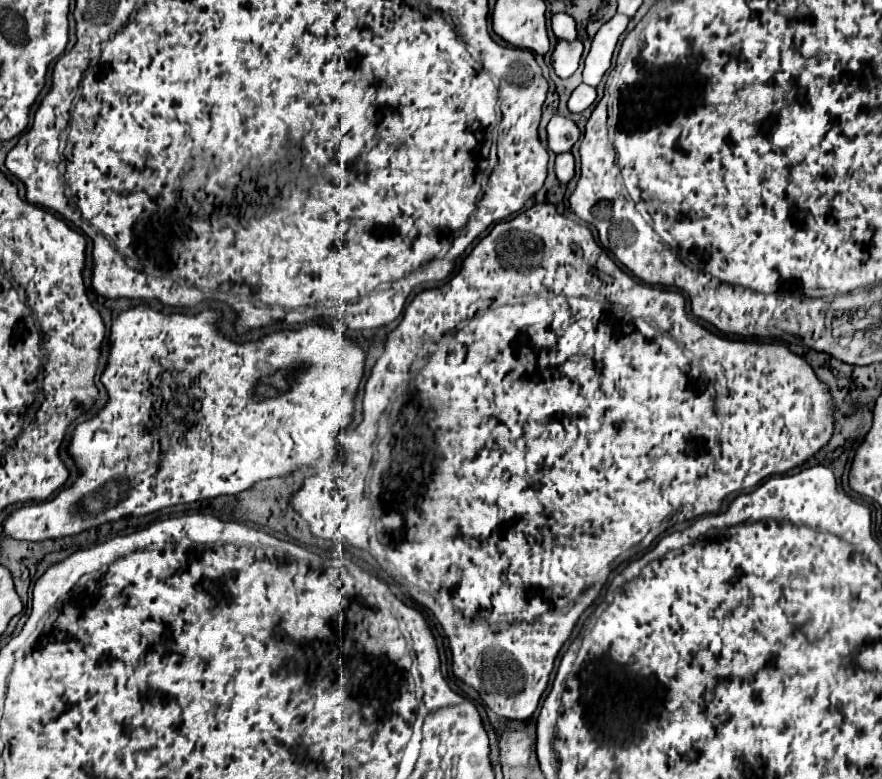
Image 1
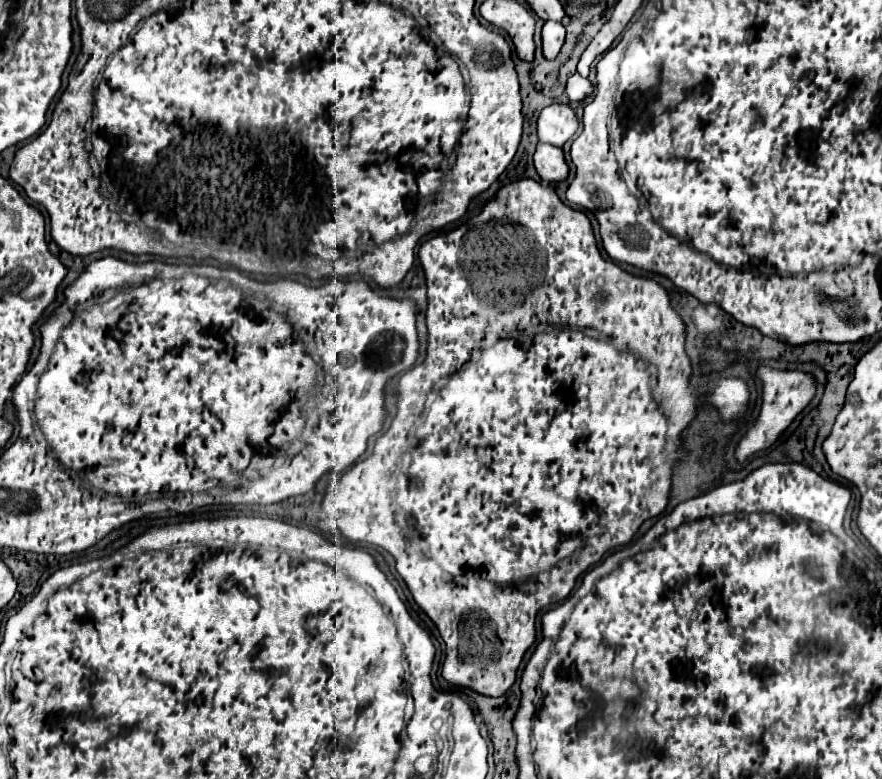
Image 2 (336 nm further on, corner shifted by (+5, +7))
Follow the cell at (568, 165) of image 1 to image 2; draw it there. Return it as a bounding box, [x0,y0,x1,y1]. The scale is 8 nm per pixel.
[533,144,569,182]

